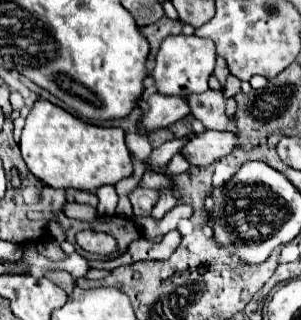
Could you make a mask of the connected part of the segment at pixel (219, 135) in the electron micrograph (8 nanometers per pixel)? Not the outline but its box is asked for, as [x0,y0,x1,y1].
[180,129,236,167]

